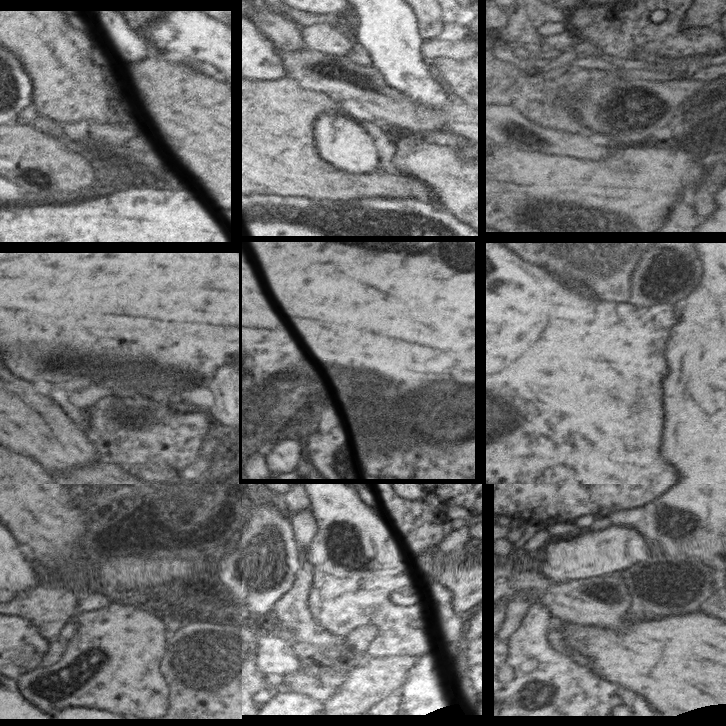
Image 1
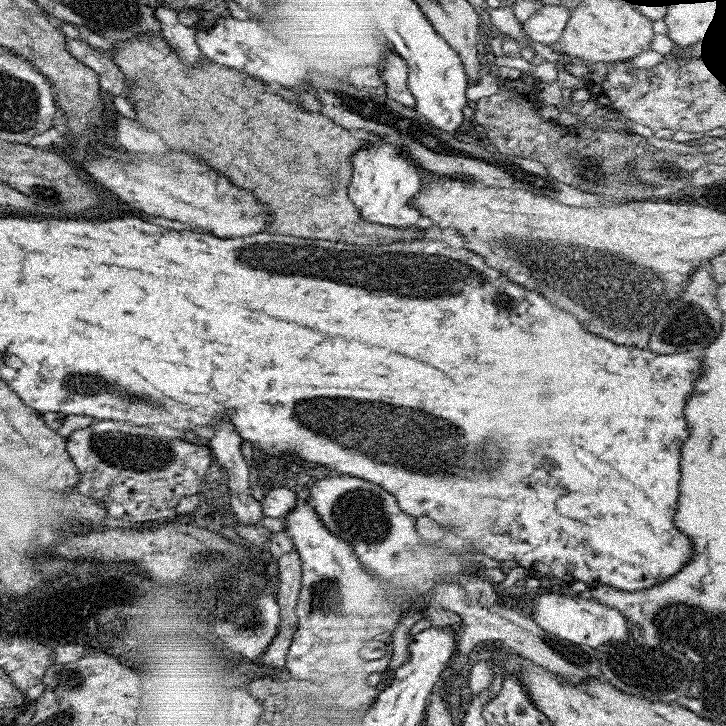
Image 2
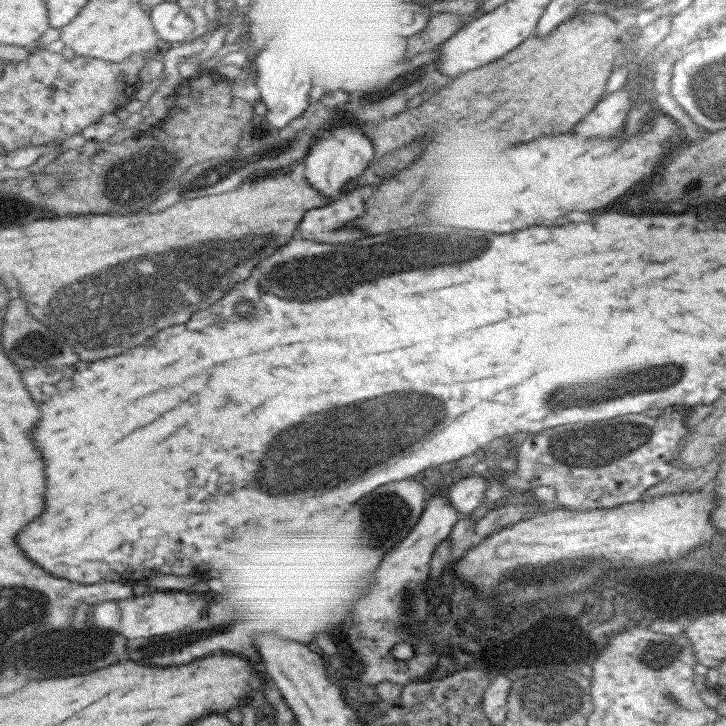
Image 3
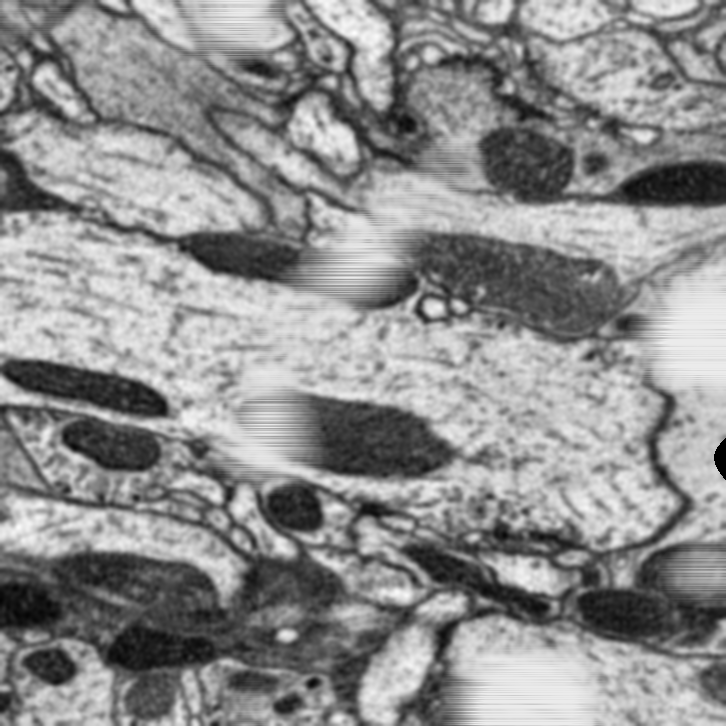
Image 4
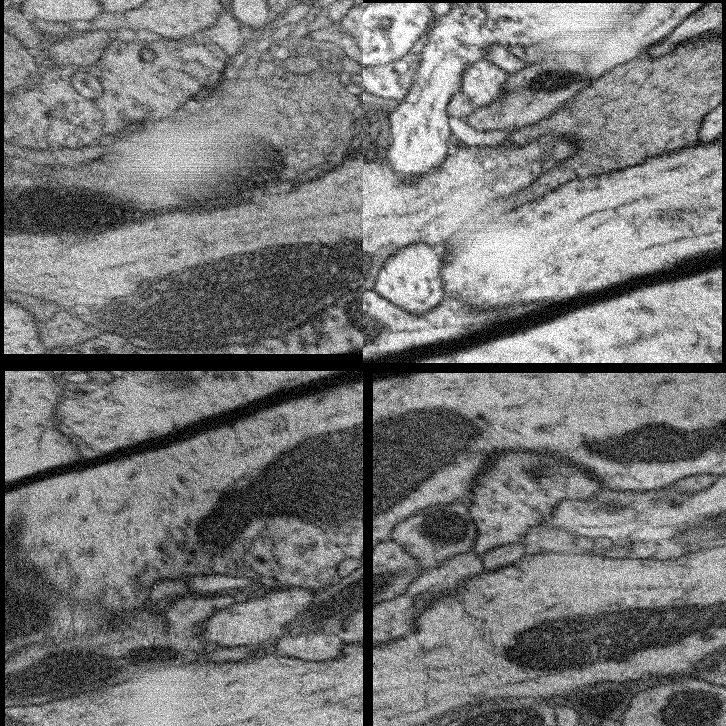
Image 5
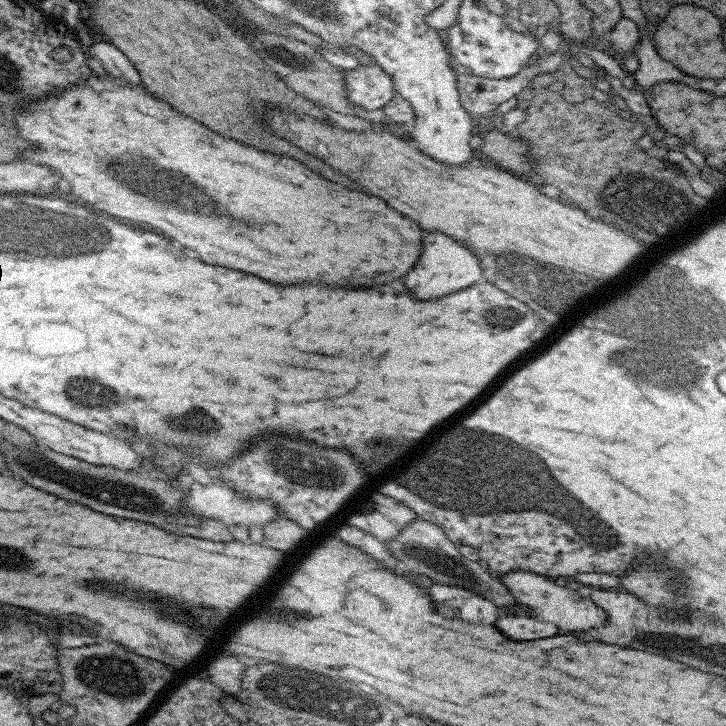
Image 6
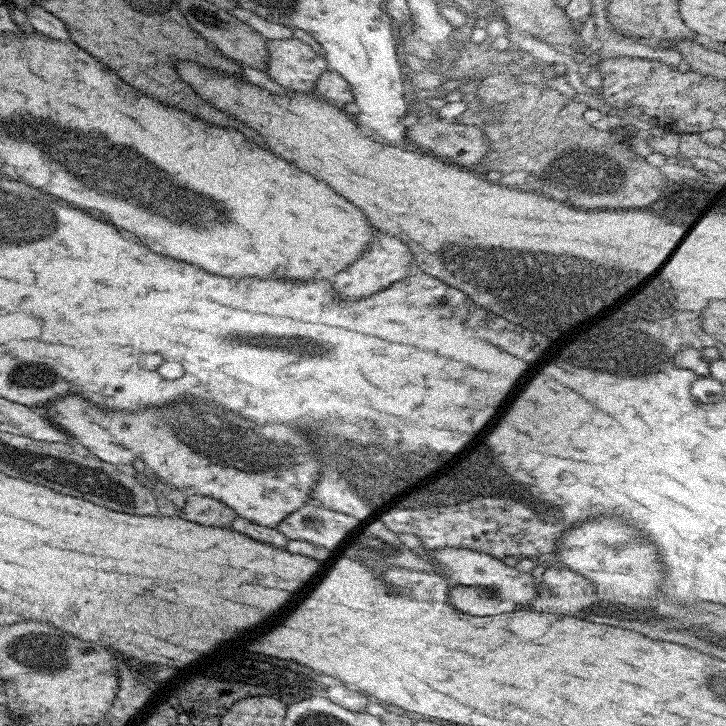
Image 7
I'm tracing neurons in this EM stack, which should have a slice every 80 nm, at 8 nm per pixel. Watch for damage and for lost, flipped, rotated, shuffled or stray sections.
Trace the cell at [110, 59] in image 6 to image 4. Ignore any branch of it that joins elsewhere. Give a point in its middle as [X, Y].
[48, 77]

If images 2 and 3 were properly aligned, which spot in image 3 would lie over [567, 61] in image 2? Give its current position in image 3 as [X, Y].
[153, 62]

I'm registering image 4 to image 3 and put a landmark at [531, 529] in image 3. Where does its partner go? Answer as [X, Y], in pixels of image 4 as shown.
[168, 529]

